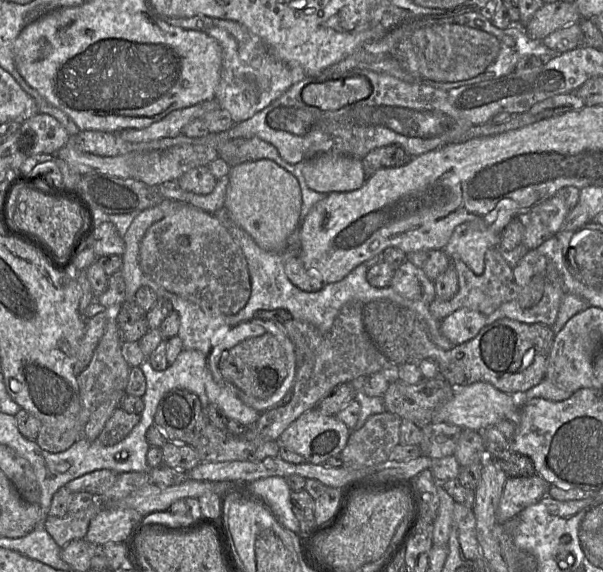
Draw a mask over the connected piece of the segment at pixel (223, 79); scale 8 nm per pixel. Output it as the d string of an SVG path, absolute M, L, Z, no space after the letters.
M207 16L166 18L164 21L170 25L204 32L219 42L223 61L215 100L221 109L230 113L235 124L253 117L278 99L292 85L307 77L302 69L291 67L277 59L259 36L236 21Z

